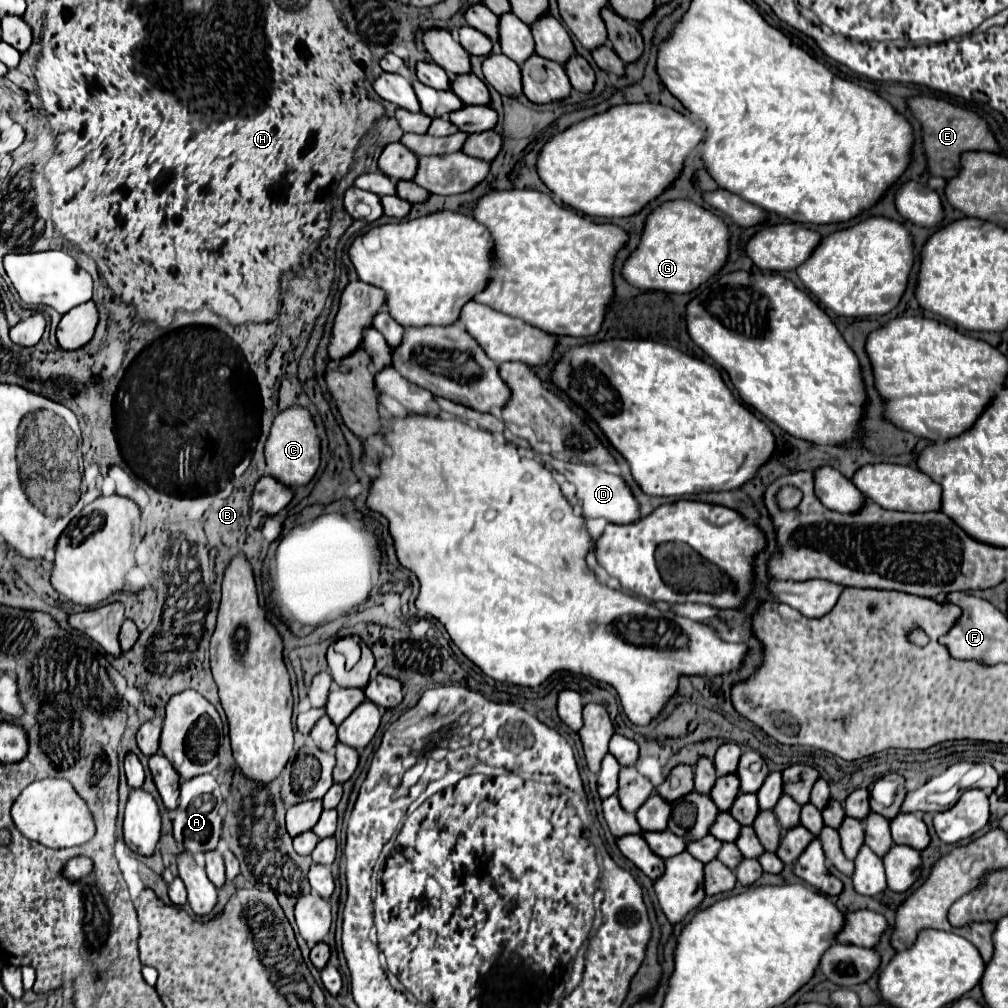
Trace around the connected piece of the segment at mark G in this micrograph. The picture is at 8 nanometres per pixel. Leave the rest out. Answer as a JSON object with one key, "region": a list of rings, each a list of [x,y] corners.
{"region":[[[689,200],[667,202],[647,218],[641,244],[627,260],[623,276],[641,290],[689,294],[727,264],[729,240],[729,226],[711,210]]]}

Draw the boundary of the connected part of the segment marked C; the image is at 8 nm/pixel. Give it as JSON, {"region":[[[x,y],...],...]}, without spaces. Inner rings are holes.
{"region":[[[291,406],[275,418],[265,446],[265,456],[267,456],[267,474],[275,476],[277,480],[281,480],[291,488],[303,486],[315,476],[321,464],[321,438],[317,434],[317,426],[309,410],[305,410],[303,406]]]}

